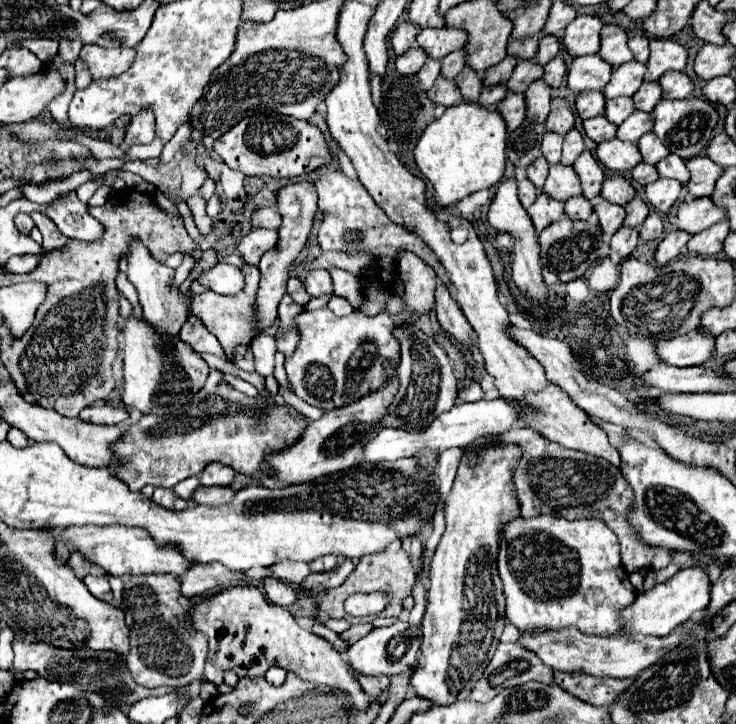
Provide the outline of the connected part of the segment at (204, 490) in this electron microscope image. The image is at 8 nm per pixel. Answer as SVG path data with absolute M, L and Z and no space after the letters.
M202 486L196 490L194 494L194 502L196 504L206 504L206 506L222 506L222 504L230 504L234 500L236 490L230 486Z

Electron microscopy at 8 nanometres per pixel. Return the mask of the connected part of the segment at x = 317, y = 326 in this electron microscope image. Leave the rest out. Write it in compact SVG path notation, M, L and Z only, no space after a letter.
M320 308L298 314L294 322L300 332L300 342L294 354L286 358L284 368L294 394L310 406L332 410L350 404L386 382L386 360L392 362L392 368L400 362L400 346L392 334L394 322L388 312L370 318L354 310L350 316L338 318L328 308Z

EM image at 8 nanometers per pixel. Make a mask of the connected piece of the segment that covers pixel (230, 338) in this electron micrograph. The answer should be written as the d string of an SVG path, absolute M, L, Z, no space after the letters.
M244 266L242 272L246 276L246 286L236 296L220 296L212 290L206 290L202 294L196 294L194 302L192 302L192 314L196 318L200 318L202 324L208 328L208 332L212 332L218 338L218 342L224 348L224 354L226 354L228 360L234 360L234 348L236 346L252 342L254 330L256 330L254 304L256 304L256 290L258 290L260 272L258 272L256 266Z

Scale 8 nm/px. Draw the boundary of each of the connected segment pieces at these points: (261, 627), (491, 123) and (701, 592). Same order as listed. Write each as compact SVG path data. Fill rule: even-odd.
M256 586L228 588L202 600L202 604L192 610L192 622L194 628L210 640L208 658L222 670L234 670L238 678L264 676L272 664L278 664L284 670L296 672L306 682L340 688L352 696L356 708L366 708L366 692L350 674L342 654L324 638L300 628L286 608L272 604Z
M472 102L446 108L438 120L426 126L414 148L414 162L432 184L434 198L440 208L448 208L478 190L498 184L504 176L504 160L506 124L502 116L496 110L488 110Z
M688 566L678 570L670 580L656 584L654 590L638 594L634 604L624 608L624 628L618 634L650 634L666 636L684 620L690 620L694 612L708 608L710 604L710 580L700 566Z

